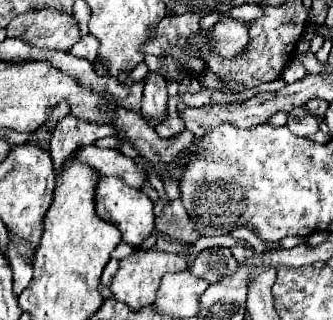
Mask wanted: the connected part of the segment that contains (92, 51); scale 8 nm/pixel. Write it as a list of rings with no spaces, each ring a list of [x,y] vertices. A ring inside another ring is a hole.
[[[83,35],[79,43],[75,43],[71,47],[71,55],[75,57],[83,57],[83,59],[89,59],[91,63],[97,59],[97,49],[99,49],[99,43],[93,35]]]

